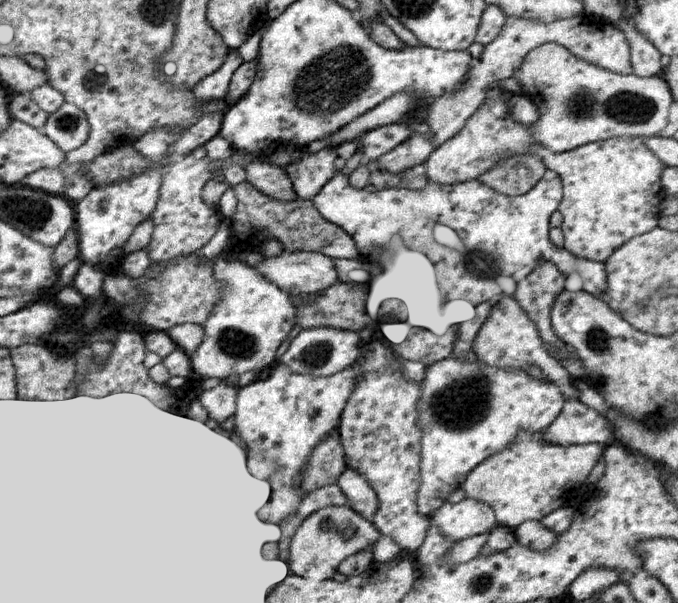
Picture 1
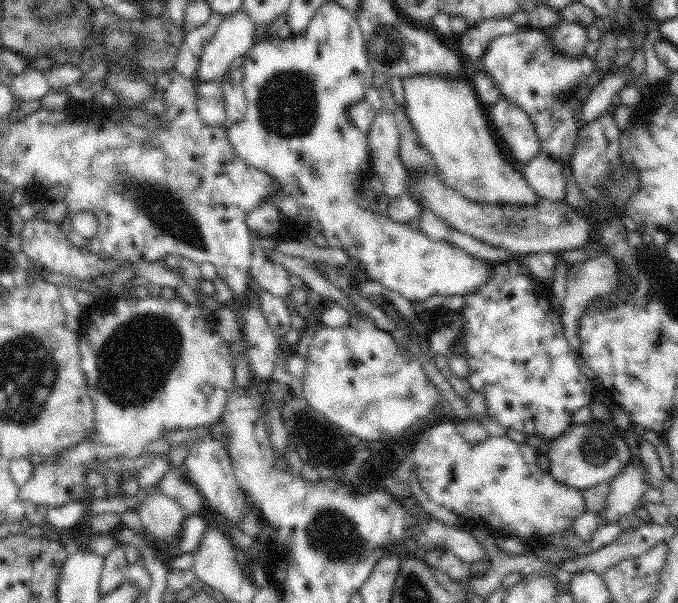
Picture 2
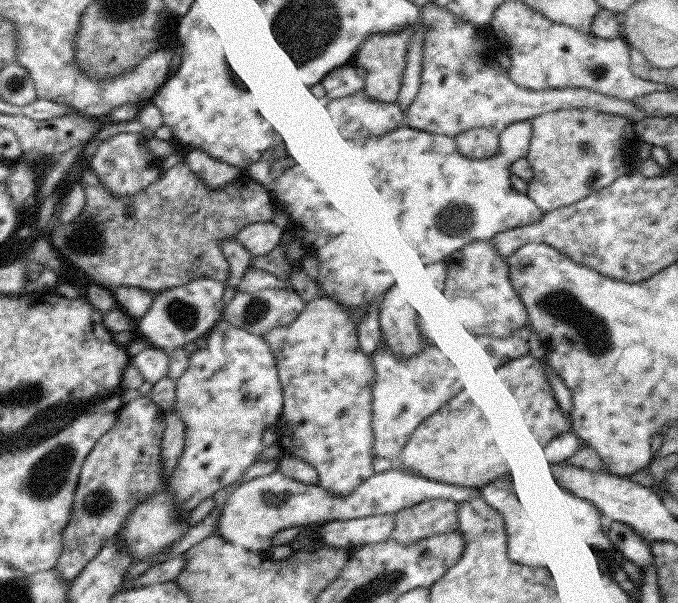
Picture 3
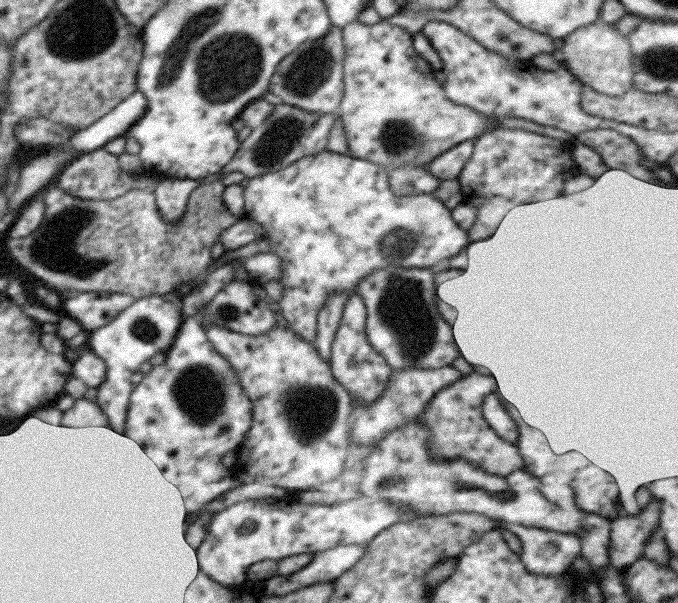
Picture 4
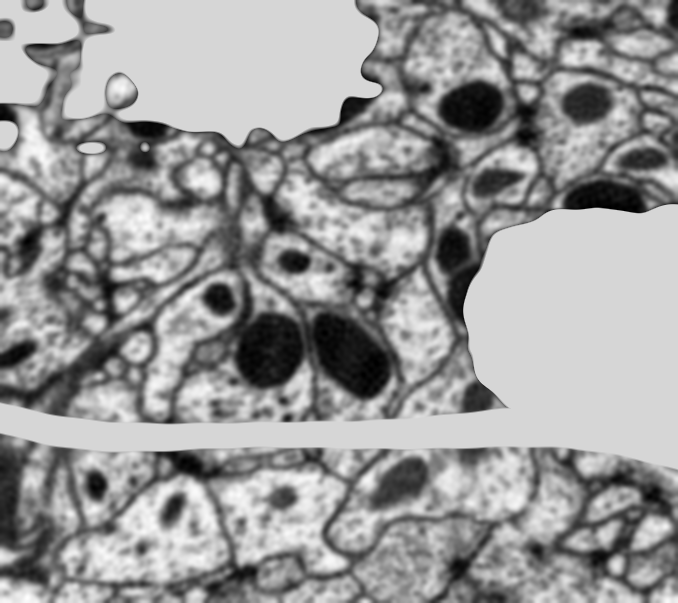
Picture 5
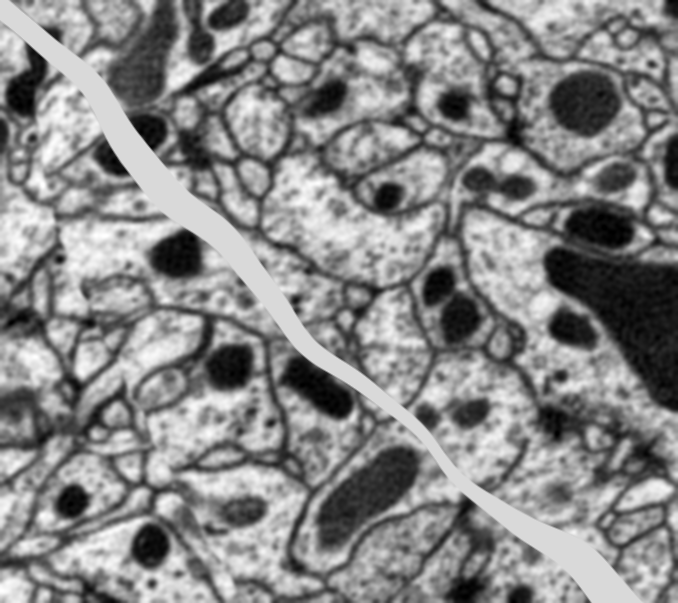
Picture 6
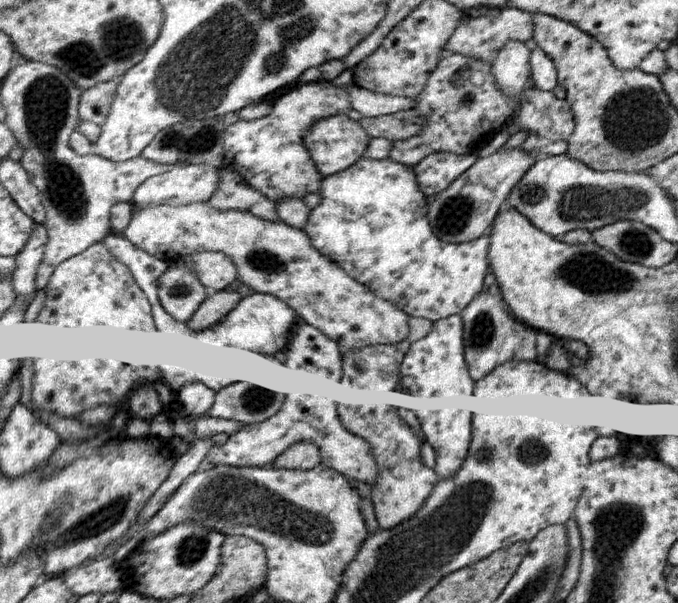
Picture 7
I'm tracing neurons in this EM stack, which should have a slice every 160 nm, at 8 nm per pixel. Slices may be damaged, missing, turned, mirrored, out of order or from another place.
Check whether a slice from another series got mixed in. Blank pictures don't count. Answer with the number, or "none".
2

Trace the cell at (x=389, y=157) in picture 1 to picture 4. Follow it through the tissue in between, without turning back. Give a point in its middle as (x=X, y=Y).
(x=312, y=74)

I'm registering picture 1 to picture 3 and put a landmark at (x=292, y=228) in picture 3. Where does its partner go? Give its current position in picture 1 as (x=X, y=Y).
(x=359, y=258)

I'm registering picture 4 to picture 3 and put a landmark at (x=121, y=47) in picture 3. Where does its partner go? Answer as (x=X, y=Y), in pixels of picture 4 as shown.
(x=83, y=76)

